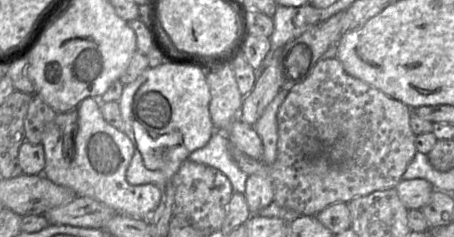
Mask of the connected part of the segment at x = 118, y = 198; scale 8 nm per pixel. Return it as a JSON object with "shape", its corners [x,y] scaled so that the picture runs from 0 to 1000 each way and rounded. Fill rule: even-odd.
{"shape":[[[194,409],[187,414],[183,426],[178,426],[172,447],[145,477],[126,481],[123,498],[115,511],[101,523],[97,553],[95,553],[95,586],[93,586],[93,612],[97,620],[99,641],[99,709],[97,709],[97,734],[108,759],[112,759],[117,772],[134,785],[143,785],[150,793],[156,793],[170,823],[170,831],[198,831],[207,844],[220,848],[240,873],[249,878],[260,903],[258,907],[278,907],[286,911],[295,924],[311,924],[315,932],[328,932],[337,895],[346,882],[346,873],[352,861],[355,848],[355,810],[350,793],[333,772],[326,776],[313,776],[313,781],[289,781],[280,755],[278,755],[278,726],[282,713],[282,700],[289,684],[289,671],[295,650],[295,612],[286,582],[269,553],[262,553],[253,536],[244,532],[236,511],[229,502],[222,477],[222,447],[225,435],[236,435],[225,426],[222,409]]]}

